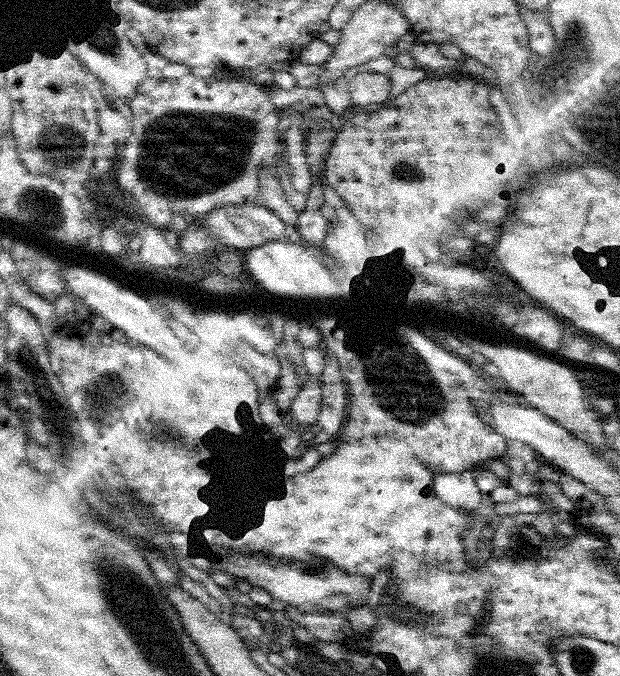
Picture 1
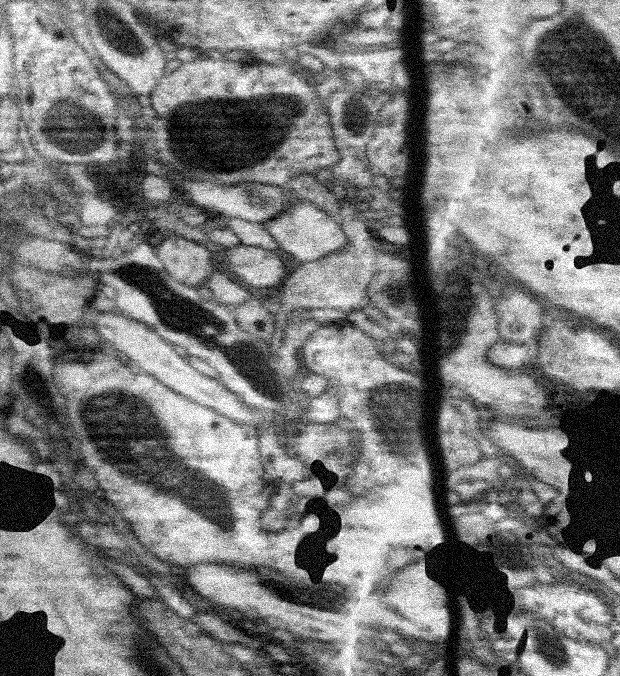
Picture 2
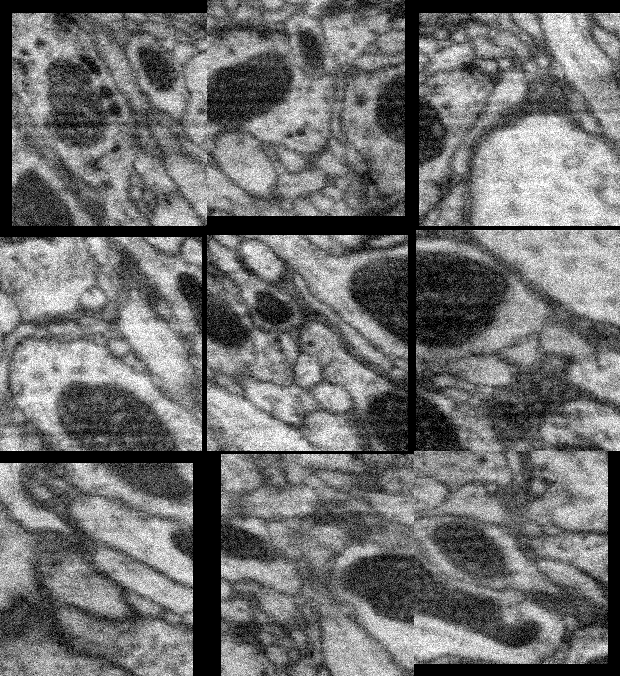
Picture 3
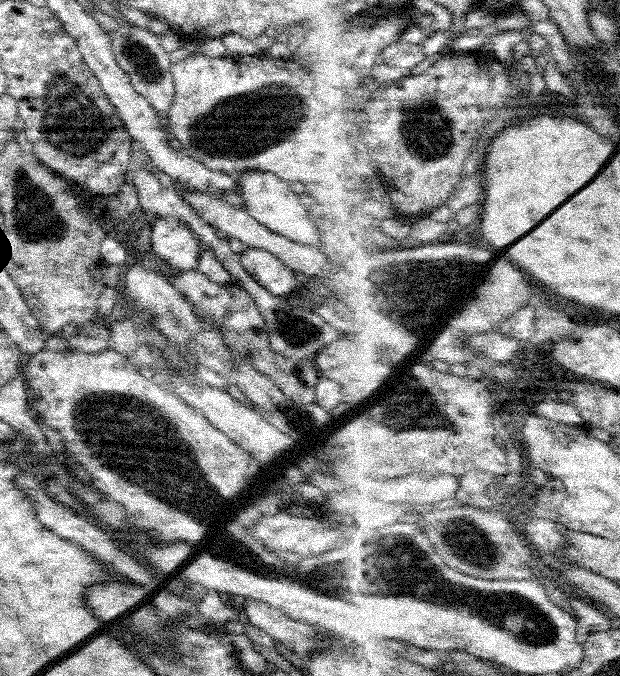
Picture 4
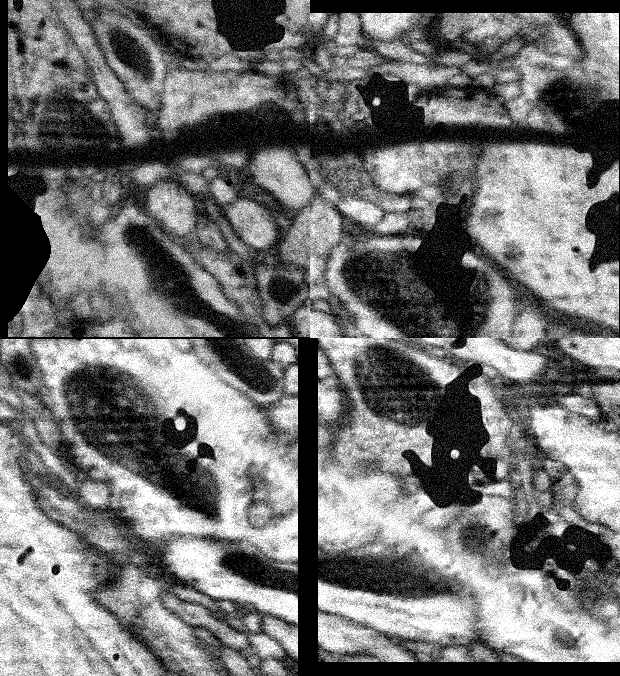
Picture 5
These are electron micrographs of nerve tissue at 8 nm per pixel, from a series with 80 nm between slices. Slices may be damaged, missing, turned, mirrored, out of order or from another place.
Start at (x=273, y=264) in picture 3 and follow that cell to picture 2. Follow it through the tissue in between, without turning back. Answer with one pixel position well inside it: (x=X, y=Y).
(x=262, y=268)

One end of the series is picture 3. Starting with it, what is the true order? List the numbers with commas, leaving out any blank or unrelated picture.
3, 4, 5, 2, 1

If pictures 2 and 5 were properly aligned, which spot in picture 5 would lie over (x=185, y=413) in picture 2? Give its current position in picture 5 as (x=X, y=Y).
(x=173, y=394)

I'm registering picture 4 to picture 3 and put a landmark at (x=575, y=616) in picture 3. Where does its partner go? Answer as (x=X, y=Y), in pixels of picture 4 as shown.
(x=582, y=615)

